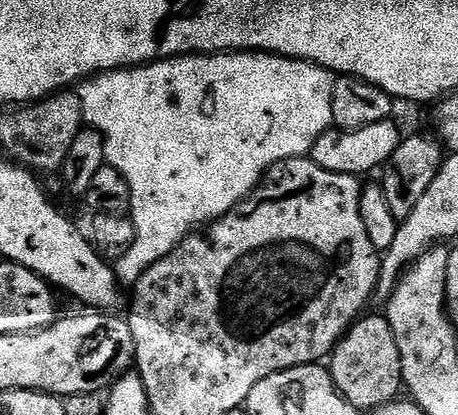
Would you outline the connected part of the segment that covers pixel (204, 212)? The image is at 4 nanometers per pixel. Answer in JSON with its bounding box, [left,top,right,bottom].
[75,51,335,287]

